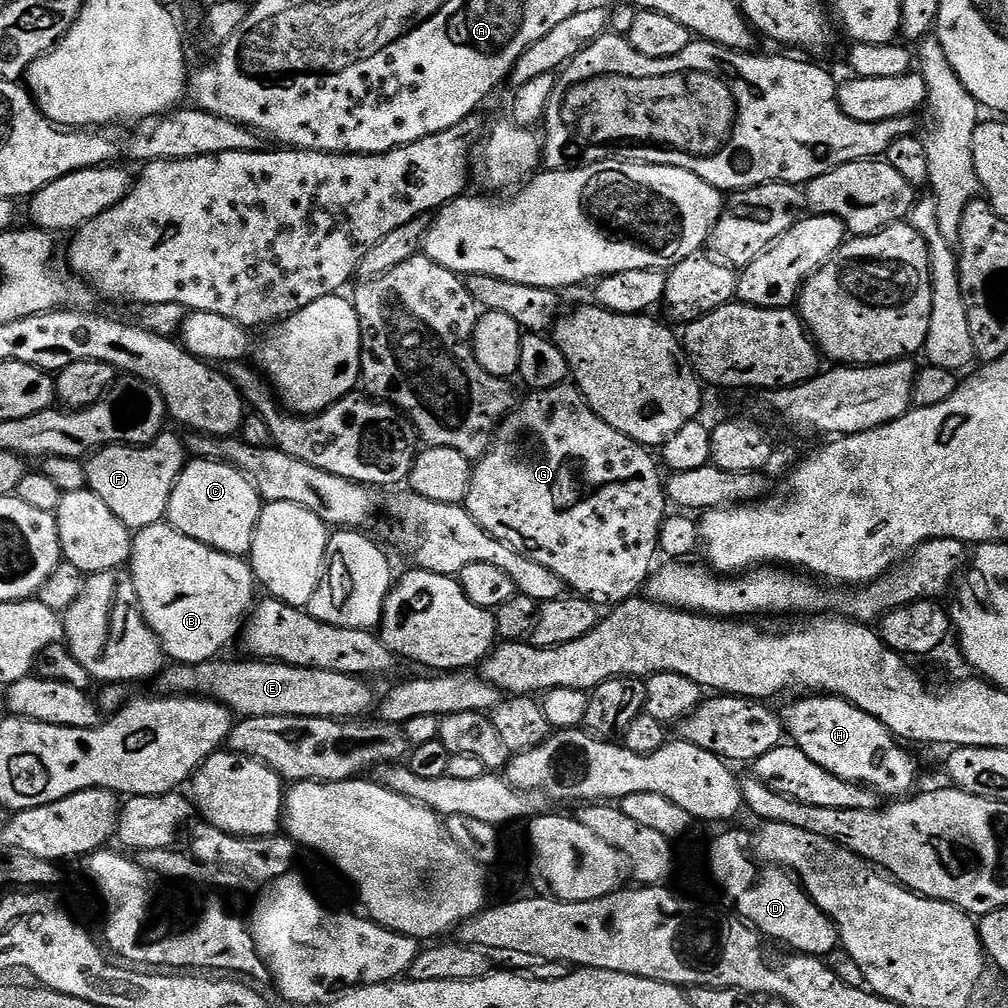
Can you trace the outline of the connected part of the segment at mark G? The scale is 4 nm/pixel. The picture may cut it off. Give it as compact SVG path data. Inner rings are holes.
M561 386L547 388L541 392L533 391L525 400L523 397L514 411L504 419L504 423L497 427L491 448L481 460L475 461L466 507L474 522L482 526L482 530L498 538L498 542L506 542L506 546L510 546L518 554L538 562L538 566L546 566L546 570L554 570L554 574L558 574L558 578L562 578L575 595L583 596L597 606L603 606L603 604L615 606L633 599L639 593L636 591L639 588L641 591L647 585L648 578L657 563L660 528L669 511L667 508L670 508L670 501L666 495L666 484L662 476L660 480L661 465L657 457L655 460L651 455L655 456L645 445L634 442L629 436L614 430L606 421L598 418L598 414L594 414L591 406L584 401L579 388Z

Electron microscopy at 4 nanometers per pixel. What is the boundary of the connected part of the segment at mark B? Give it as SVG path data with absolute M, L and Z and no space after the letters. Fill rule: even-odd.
M161 522L154 526L146 526L139 529L132 537L132 558L130 561L130 571L132 573L132 581L134 582L134 590L138 594L138 602L142 614L146 618L146 622L150 626L150 630L154 630L156 637L160 639L160 645L164 647L165 657L169 661L176 660L177 665L181 664L204 664L207 660L217 659L221 655L220 651L231 642L232 639L239 637L242 632L244 621L248 618L248 613L252 611L257 603L258 585L256 576L252 573L252 565L243 556L231 556L225 552L214 550L210 546L206 546L202 542L194 542L194 538L186 538L186 534L182 534L177 528L173 528L167 522Z

